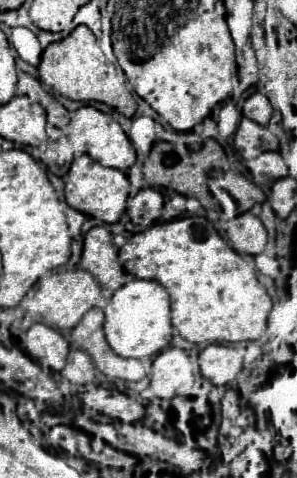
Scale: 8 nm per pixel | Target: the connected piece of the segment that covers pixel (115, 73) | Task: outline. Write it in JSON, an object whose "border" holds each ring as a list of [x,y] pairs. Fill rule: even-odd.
{"border":[[[77,26],[65,40],[51,44],[43,54],[39,74],[45,84],[49,84],[55,92],[59,92],[65,98],[79,102],[83,100],[103,102],[111,108],[117,108],[125,118],[133,118],[135,114],[137,102],[125,86],[126,76],[117,70],[115,64],[107,62],[101,50],[101,42],[93,36],[93,32],[87,26]]]}

